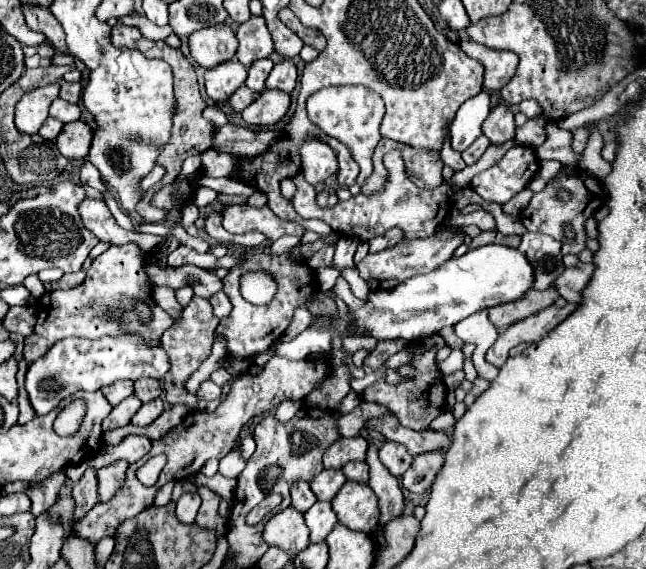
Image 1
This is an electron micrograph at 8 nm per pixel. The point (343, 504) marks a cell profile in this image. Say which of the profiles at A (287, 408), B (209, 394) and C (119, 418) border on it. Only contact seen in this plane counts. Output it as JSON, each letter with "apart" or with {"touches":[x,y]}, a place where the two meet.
{"A":"apart","B":"apart","C":"apart"}

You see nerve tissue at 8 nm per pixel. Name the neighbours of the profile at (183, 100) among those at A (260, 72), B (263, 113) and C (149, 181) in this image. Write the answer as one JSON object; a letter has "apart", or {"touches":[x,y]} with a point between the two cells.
{"A":"apart","B":"apart","C":{"touches":[164,174]}}

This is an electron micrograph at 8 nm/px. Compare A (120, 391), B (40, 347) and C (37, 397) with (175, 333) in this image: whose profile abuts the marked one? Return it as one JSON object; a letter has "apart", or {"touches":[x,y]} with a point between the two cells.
{"A":"apart","B":{"touches":[165,332]},"C":{"touches":[168,359]}}

